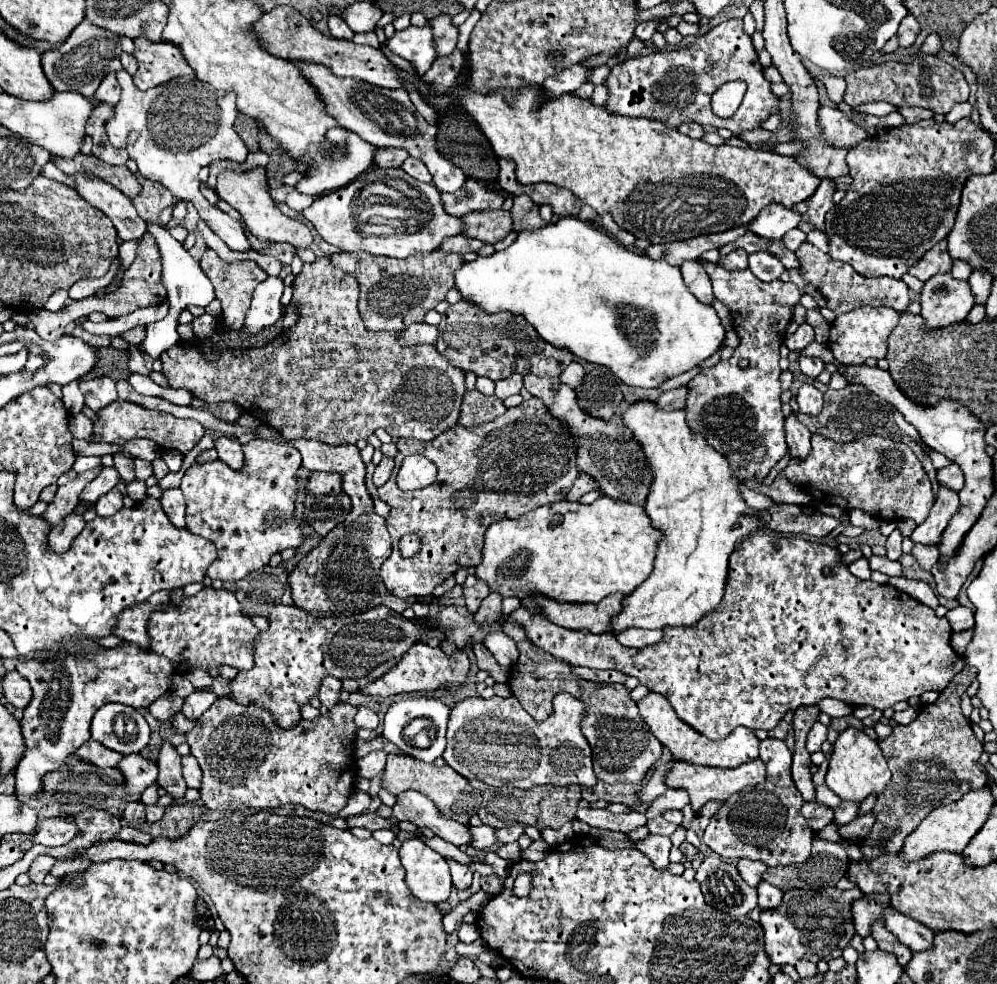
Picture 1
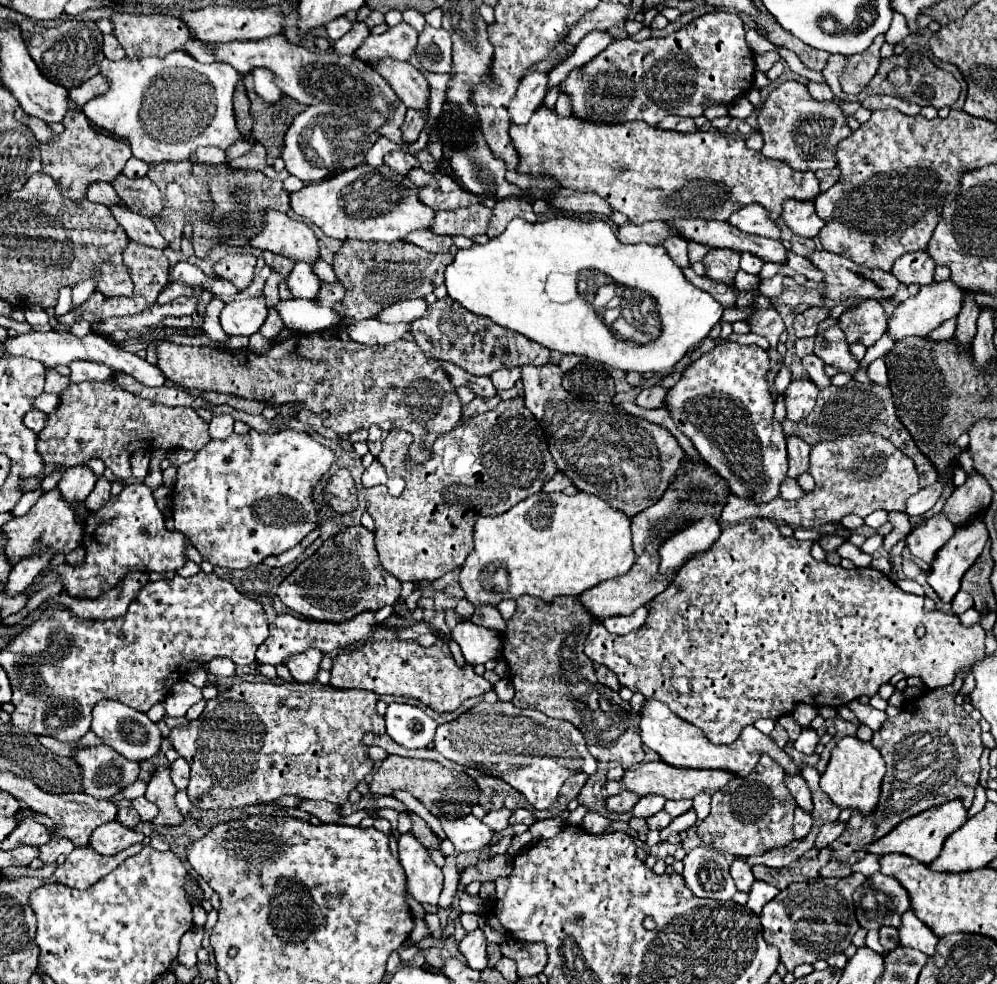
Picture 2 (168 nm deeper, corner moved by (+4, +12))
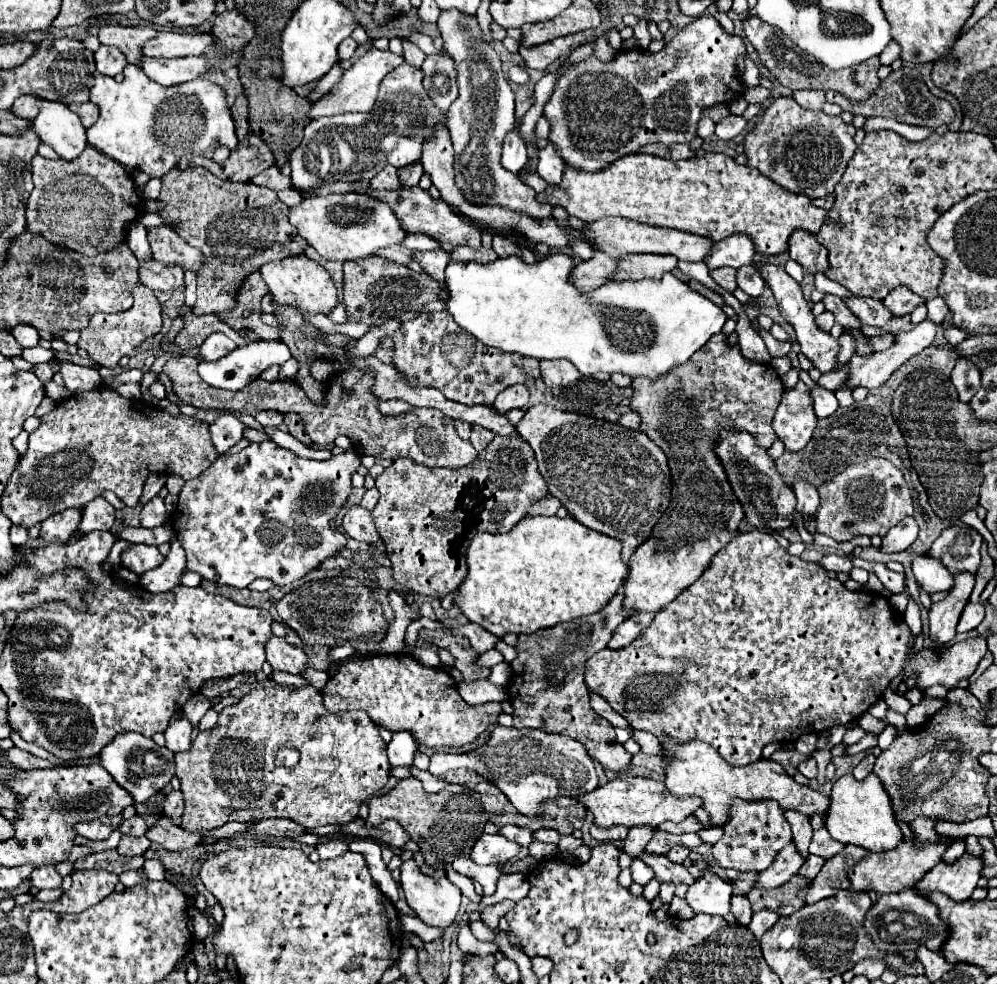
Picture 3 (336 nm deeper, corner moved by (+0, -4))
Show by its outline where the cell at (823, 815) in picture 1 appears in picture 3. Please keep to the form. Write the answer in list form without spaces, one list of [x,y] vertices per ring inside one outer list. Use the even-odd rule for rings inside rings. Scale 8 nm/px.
[[[789,842],[777,854],[777,860],[765,872],[759,874],[757,888],[777,888],[777,886],[789,882],[791,876],[795,876],[799,872],[803,862],[805,862],[805,856],[795,848],[795,842]]]

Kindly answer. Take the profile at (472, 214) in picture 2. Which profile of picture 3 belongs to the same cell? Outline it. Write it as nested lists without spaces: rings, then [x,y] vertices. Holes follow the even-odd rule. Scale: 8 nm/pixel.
[[[409,234],[403,242],[405,248],[411,248],[411,250],[419,250],[419,252],[425,252],[425,250],[439,250],[441,248],[441,242],[437,238],[431,238],[427,234]]]

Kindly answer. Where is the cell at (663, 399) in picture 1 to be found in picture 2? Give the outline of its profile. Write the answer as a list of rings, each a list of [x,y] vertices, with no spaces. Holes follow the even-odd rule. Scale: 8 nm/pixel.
[[[651,386],[651,388],[643,388],[635,400],[637,406],[641,408],[647,408],[647,410],[653,410],[653,408],[659,408],[663,406],[663,400],[665,400],[665,394],[667,390],[661,388],[661,386]]]

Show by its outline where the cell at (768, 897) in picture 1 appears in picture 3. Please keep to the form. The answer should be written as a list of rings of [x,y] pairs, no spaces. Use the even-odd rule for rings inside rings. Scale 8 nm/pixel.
[[[759,910],[759,912],[753,914],[751,924],[749,924],[749,930],[751,930],[757,938],[761,938],[763,932],[765,932],[767,928],[771,928],[777,920],[779,920],[777,912],[773,912],[773,910]]]

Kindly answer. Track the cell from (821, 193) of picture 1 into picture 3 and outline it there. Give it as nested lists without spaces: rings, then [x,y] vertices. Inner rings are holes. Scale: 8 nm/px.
[[[795,230],[789,236],[789,254],[809,272],[825,272],[827,268],[827,248],[817,242],[811,232]]]

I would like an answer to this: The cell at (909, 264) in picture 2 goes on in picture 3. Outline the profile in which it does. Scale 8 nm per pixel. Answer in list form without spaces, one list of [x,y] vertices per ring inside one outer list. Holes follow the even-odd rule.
[[[899,286],[899,288],[895,288],[893,292],[889,292],[883,302],[885,302],[885,306],[887,306],[895,316],[905,316],[905,314],[909,314],[915,306],[925,304],[927,300],[921,298],[919,294],[915,294],[911,288]]]

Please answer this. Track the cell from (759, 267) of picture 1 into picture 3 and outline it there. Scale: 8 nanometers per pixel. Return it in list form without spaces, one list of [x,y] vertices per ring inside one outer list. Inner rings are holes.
[[[753,264],[741,266],[741,268],[737,270],[737,284],[739,284],[739,288],[741,288],[743,292],[747,292],[747,294],[753,296],[753,298],[759,298],[759,296],[763,294],[763,290],[765,290],[765,282],[763,282],[763,278],[759,276],[759,272],[755,270]]]

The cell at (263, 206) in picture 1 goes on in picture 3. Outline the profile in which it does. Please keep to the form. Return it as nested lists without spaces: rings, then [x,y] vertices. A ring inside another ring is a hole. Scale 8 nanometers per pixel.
[[[305,254],[289,256],[279,262],[267,262],[261,266],[261,276],[265,284],[269,286],[269,292],[275,302],[279,304],[293,304],[299,310],[305,312],[321,312],[329,314],[331,308],[337,304],[337,288],[329,276],[329,272],[315,260],[307,258]]]

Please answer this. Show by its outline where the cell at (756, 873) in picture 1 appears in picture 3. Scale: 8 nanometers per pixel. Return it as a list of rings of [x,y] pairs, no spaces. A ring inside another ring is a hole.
[[[733,894],[731,898],[731,912],[737,916],[739,924],[749,924],[753,910],[751,910],[751,902],[745,894]]]

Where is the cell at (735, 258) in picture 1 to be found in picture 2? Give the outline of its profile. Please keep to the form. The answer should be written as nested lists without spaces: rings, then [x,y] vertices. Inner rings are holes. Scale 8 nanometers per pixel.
[[[729,248],[723,250],[711,250],[705,258],[705,276],[711,278],[713,282],[723,282],[723,284],[733,284],[733,278],[739,270],[739,252],[733,252]]]

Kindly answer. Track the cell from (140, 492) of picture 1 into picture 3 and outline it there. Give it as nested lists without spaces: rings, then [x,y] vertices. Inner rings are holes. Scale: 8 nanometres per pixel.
[[[101,386],[93,392],[73,394],[57,402],[49,414],[41,416],[41,426],[31,432],[29,450],[21,456],[21,464],[5,488],[1,508],[13,524],[31,528],[55,512],[73,506],[85,506],[103,490],[115,492],[125,506],[137,506],[149,472],[177,474],[185,480],[191,480],[205,472],[215,458],[217,450],[209,440],[205,422],[199,422],[191,416],[171,416],[155,406],[145,404],[143,400],[129,400],[115,390]]]

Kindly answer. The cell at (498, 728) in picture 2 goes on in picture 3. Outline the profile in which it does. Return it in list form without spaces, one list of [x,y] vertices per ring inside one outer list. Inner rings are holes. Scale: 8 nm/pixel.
[[[495,724],[489,740],[473,752],[431,754],[431,766],[429,766],[431,774],[441,776],[447,770],[459,770],[459,768],[471,770],[487,778],[511,800],[511,804],[521,814],[531,818],[537,818],[543,812],[545,800],[555,800],[559,796],[579,798],[585,792],[595,790],[599,784],[595,764],[581,742],[561,734],[547,734],[537,728],[517,730],[517,728],[505,728],[501,724]]]

